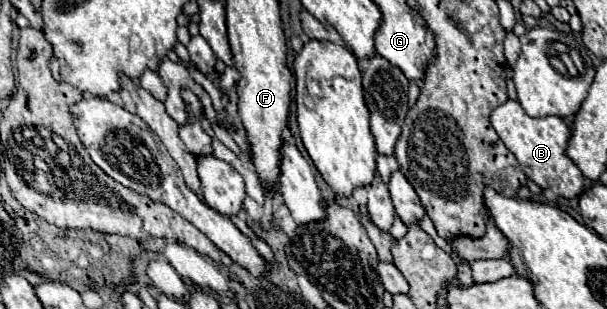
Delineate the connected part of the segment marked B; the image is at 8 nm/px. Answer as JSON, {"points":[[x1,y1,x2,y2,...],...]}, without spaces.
{"points":[[505,101,503,105,491,111,491,125,497,131,505,147,517,157,525,175,533,179,541,189,551,189,561,197,577,197,583,189,583,173,577,165,565,155,565,145,569,139,569,127,561,117,529,117,519,101]]}

